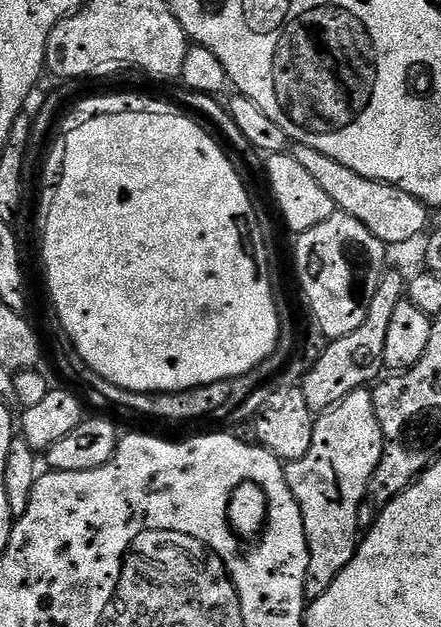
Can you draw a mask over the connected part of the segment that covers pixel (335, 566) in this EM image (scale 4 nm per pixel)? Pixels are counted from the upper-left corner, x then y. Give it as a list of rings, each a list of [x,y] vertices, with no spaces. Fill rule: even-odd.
[[[369,387],[352,390],[348,398],[344,398],[336,406],[321,413],[314,421],[312,430],[312,446],[308,446],[308,454],[304,458],[289,461],[285,465],[286,481],[300,506],[300,514],[304,518],[304,534],[308,542],[308,574],[304,578],[304,590],[307,601],[320,598],[332,582],[352,562],[358,549],[360,528],[358,532],[358,511],[362,508],[362,499],[367,499],[370,491],[370,479],[376,466],[382,461],[382,431],[380,418],[376,418],[374,393]]]

